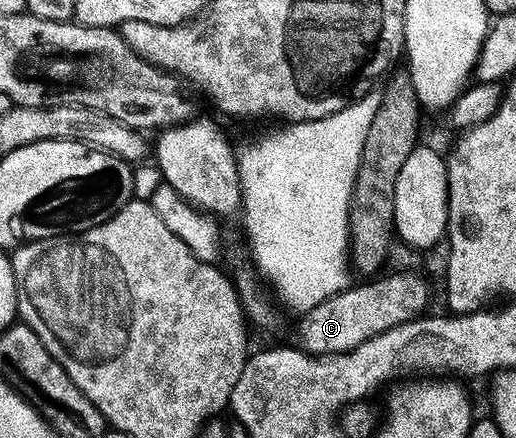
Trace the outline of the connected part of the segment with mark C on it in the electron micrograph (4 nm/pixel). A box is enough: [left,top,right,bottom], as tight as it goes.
[299,274,430,355]

